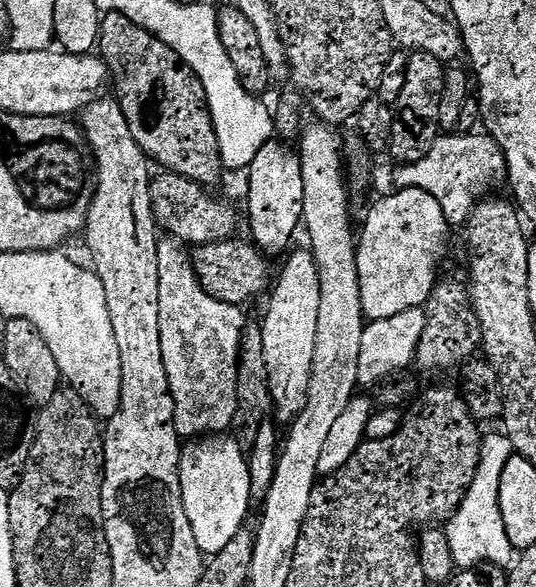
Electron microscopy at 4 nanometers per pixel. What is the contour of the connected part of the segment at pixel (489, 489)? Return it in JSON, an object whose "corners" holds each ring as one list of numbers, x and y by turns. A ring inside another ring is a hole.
{"corners":[[483,435,476,478,462,499,462,505,444,528,448,546,452,546,452,558,459,569,474,570,479,566,502,566,498,564,506,563,509,565,515,559,516,550,508,542,504,518,500,514,500,478,504,474,504,466,508,466,513,455,515,450,507,435]]}

